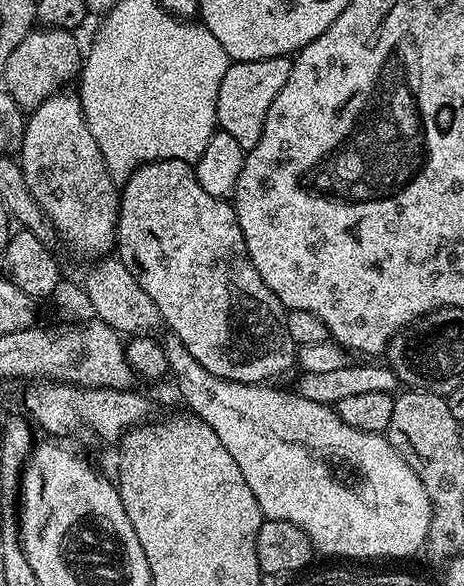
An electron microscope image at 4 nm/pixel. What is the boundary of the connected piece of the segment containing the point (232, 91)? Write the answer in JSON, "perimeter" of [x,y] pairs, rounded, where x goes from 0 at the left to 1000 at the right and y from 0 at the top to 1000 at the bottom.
{"perimeter":[[[610,94],[558,104],[502,104],[489,125],[481,125],[481,138],[472,143],[466,215],[487,224],[528,259],[558,247],[558,234],[567,234],[567,206],[575,206],[575,186],[584,186],[584,172],[593,172],[601,152],[610,152],[619,140],[629,109],[631,101]]]}

